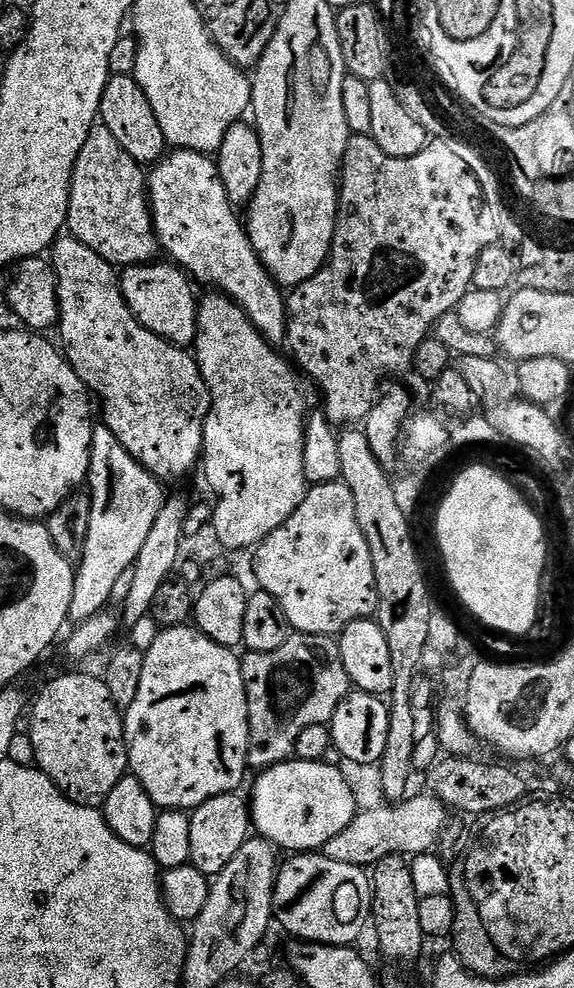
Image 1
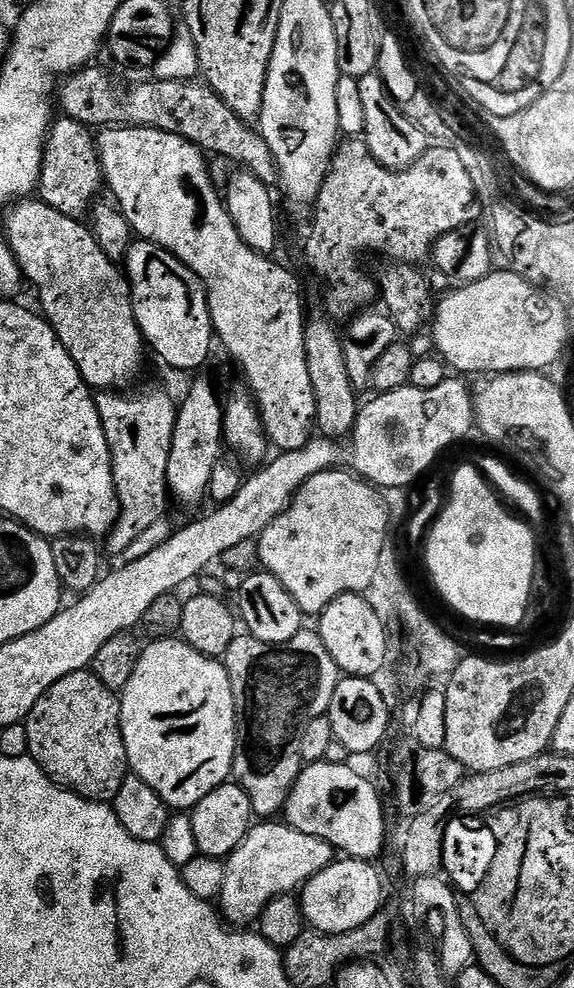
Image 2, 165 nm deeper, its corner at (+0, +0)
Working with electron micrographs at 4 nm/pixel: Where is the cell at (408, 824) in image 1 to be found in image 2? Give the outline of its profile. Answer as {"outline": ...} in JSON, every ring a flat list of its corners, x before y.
{"outline":[[256,822,246,834,244,841,226,858,226,882,218,901,223,919,232,926,252,926,259,921,267,904,277,896,287,896,308,883,314,874,326,870,337,859,337,849,314,834,302,834,302,830,292,828,287,822]]}

